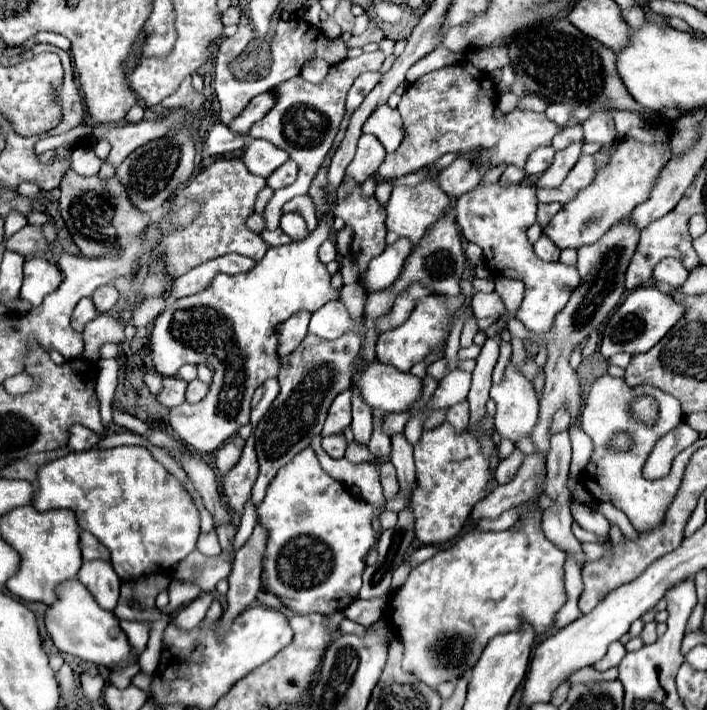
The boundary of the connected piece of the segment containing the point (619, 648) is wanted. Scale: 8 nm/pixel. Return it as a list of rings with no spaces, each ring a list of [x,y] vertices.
[[[616,641],[614,645],[610,645],[610,649],[608,649],[606,657],[604,657],[604,659],[600,659],[594,667],[596,667],[598,671],[608,671],[610,667],[616,667],[616,665],[622,661],[622,657],[624,657],[624,655],[626,655],[626,647],[624,647],[624,643]]]

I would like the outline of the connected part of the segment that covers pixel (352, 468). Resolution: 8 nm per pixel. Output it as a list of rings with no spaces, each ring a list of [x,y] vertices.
[[[320,435],[314,437],[310,447],[316,451],[322,469],[334,475],[334,479],[358,487],[368,503],[380,505],[384,501],[384,495],[382,495],[382,485],[378,481],[378,467],[374,467],[374,463],[350,463],[348,459],[332,459],[320,447],[320,439],[322,439]]]

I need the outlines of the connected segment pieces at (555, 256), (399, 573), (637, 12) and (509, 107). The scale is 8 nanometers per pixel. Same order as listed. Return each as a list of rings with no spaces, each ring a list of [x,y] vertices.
[[[546,237],[538,239],[538,243],[534,245],[534,251],[542,261],[558,261],[560,259],[560,249]]]
[[[405,560],[397,567],[392,576],[393,590],[398,589],[405,583],[411,569],[411,566]]]
[[[634,7],[634,9],[630,9],[630,11],[626,11],[624,13],[624,19],[626,19],[626,23],[632,27],[632,29],[640,29],[642,25],[644,25],[644,11],[640,9],[640,7]]]
[[[506,93],[498,101],[498,109],[502,113],[508,113],[508,111],[514,111],[518,107],[518,103],[520,103],[520,95],[518,93]]]

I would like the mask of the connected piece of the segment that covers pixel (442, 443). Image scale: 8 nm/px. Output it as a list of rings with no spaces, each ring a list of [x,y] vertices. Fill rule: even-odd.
[[[442,423],[438,429],[424,431],[422,439],[414,445],[418,487],[412,495],[412,511],[416,515],[416,539],[424,545],[442,545],[458,537],[472,507],[488,495],[488,483],[492,483],[490,457],[482,453],[478,437],[464,429],[456,433],[450,423]]]

